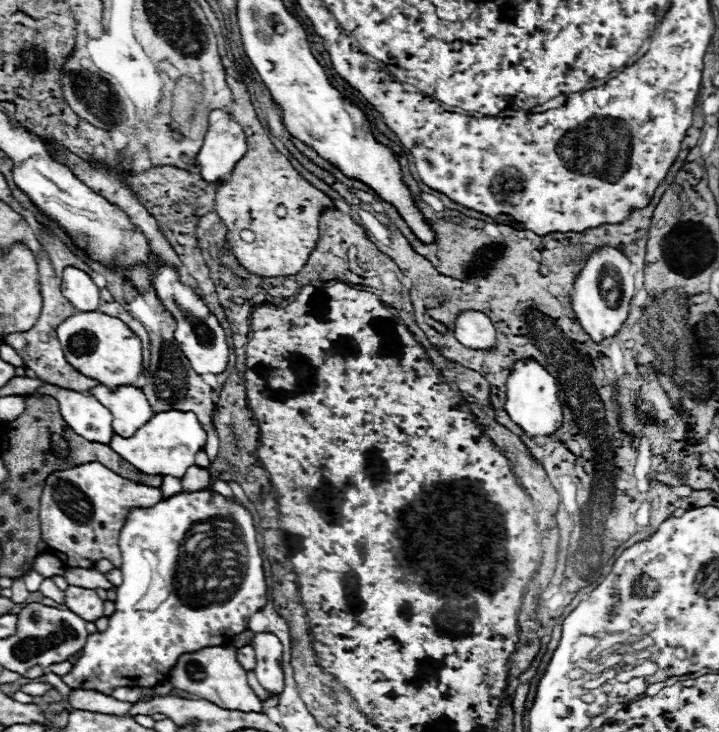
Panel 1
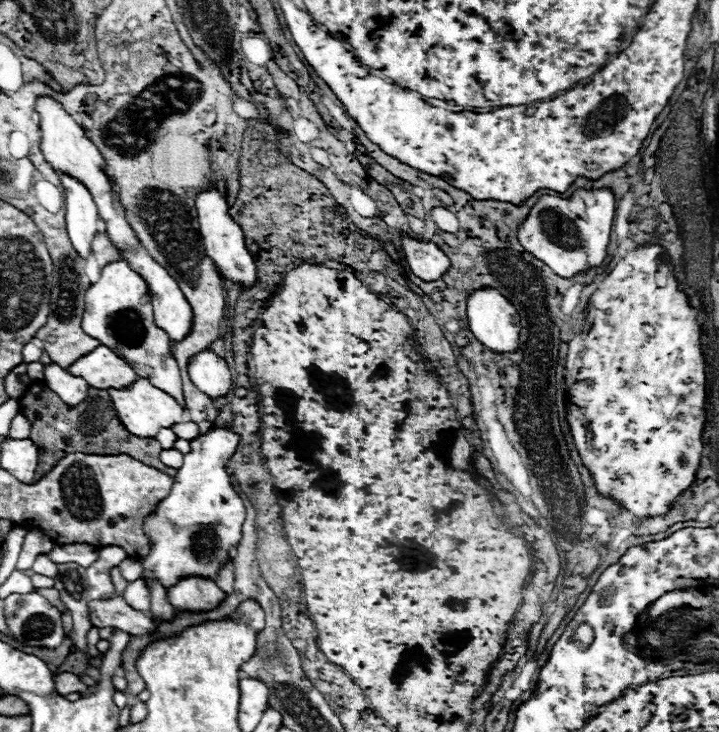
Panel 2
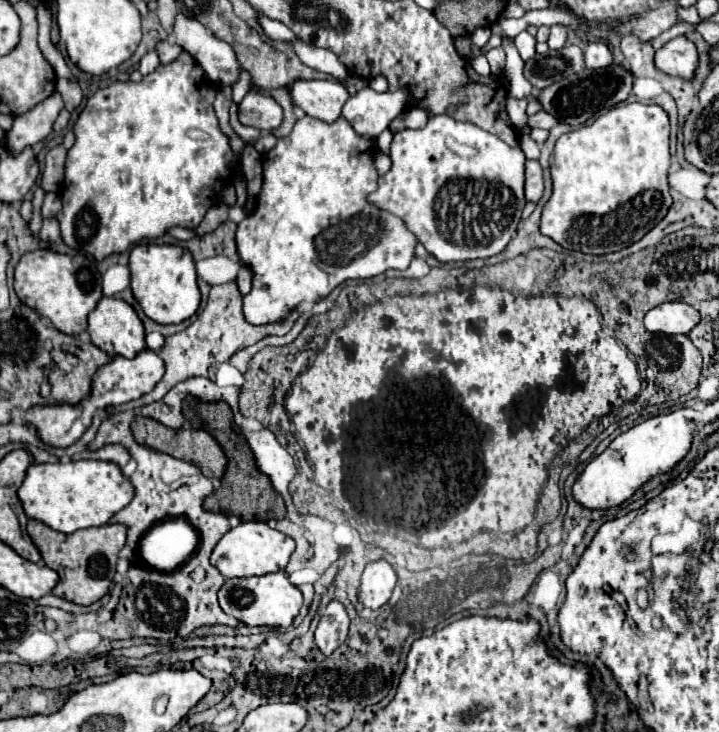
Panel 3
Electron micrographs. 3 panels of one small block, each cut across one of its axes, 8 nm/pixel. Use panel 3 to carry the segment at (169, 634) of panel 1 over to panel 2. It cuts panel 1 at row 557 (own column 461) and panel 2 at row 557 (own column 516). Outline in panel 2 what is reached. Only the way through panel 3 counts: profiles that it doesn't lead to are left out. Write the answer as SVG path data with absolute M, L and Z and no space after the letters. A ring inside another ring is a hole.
M230 424L224 428L210 428L206 434L190 440L190 452L184 454L184 464L174 476L170 494L158 504L156 514L148 516L144 524L154 542L150 556L142 562L146 584L150 570L166 590L182 576L198 574L214 580L218 566L226 562L232 548L242 538L246 508L242 498L234 492L226 472L226 462L236 452L238 442L240 436Z

